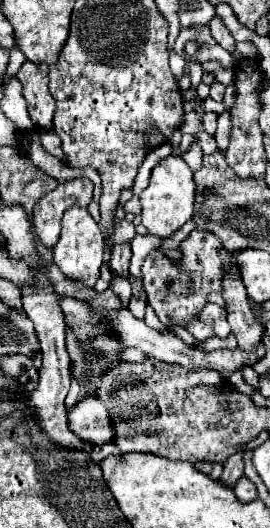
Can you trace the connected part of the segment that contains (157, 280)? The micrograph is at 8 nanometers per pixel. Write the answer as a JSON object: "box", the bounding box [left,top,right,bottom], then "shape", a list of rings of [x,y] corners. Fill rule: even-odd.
{"box":[142,230,234,342],"shape":[[[194,230],[190,236],[180,244],[182,260],[172,260],[160,250],[152,250],[144,264],[142,264],[142,280],[144,290],[148,294],[148,302],[158,314],[158,318],[164,324],[178,324],[186,328],[196,342],[206,340],[214,336],[208,328],[208,324],[202,324],[198,320],[200,308],[208,302],[210,294],[220,294],[220,280],[224,280],[224,264],[228,260],[234,260],[234,254],[228,252],[220,240],[212,232]]]}

